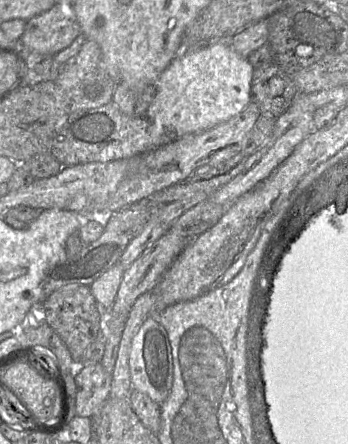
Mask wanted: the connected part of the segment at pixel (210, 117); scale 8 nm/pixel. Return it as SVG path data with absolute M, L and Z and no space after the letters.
M216 41L195 50L180 52L156 81L154 100L146 117L153 125L164 126L165 131L174 132L175 140L211 129L241 113L252 101L253 75L254 69L248 58L238 54L230 41Z

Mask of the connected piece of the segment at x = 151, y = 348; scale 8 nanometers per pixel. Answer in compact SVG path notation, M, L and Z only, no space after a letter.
M149 316L131 341L129 368L132 389L161 405L168 398L173 385L173 359L171 346L165 327L157 319Z

